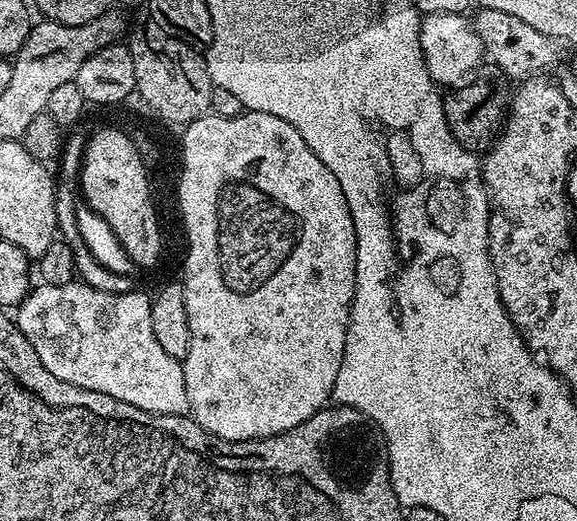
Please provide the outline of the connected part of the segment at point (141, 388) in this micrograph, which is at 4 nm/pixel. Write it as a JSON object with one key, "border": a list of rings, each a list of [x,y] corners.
{"border":[[[83,281],[68,285],[38,285],[23,303],[18,304],[16,322],[20,333],[28,337],[32,349],[36,349],[36,357],[44,361],[44,369],[48,369],[52,377],[89,391],[104,393],[108,397],[116,397],[151,415],[186,415],[190,410],[190,402],[188,389],[184,389],[181,362],[168,357],[168,353],[160,349],[156,333],[152,333],[151,296],[141,295],[140,291],[135,289],[117,295],[92,288]]]}

